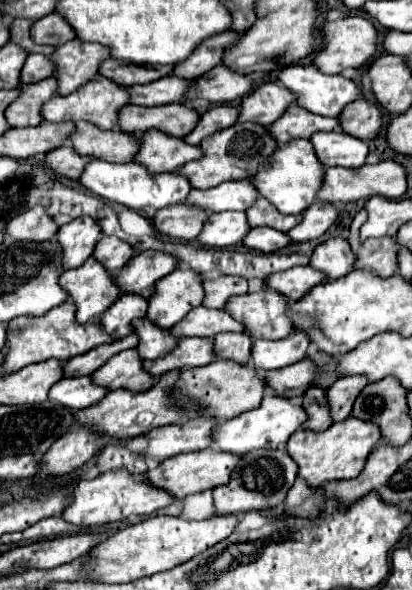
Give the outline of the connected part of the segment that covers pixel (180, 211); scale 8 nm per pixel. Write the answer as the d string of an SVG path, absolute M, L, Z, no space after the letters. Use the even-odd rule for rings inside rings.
M186 202L176 206L166 206L158 210L154 216L154 226L160 234L176 240L196 240L204 222L212 212L196 206L188 206Z

